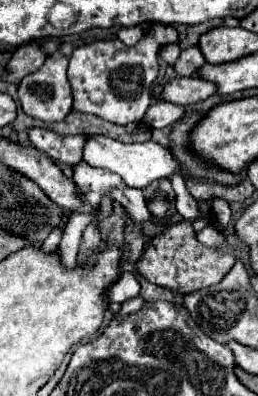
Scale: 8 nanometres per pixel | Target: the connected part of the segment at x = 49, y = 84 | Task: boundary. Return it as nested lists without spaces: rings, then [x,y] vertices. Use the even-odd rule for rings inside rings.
[[[57,51],[45,59],[45,65],[37,73],[25,77],[19,83],[19,101],[21,101],[23,111],[29,117],[45,121],[45,123],[63,121],[67,117],[67,113],[71,111],[71,103],[73,103],[71,87],[67,81],[67,63],[69,63],[69,59]]]

